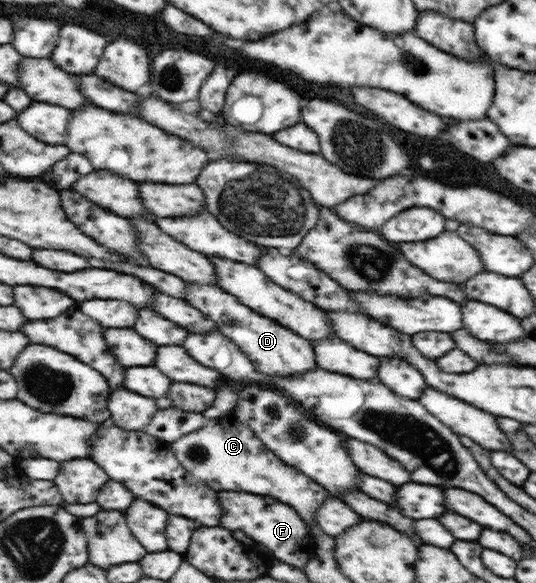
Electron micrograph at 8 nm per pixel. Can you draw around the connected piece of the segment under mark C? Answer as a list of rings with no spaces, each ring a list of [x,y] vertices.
[[[233,411],[219,419],[212,419],[201,431],[187,434],[171,446],[191,474],[199,476],[205,482],[211,482],[211,486],[215,486],[217,490],[245,490],[263,496],[273,494],[283,504],[295,509],[308,527],[317,525],[315,512],[317,508],[321,508],[325,498],[330,497],[328,490],[315,480],[311,480],[297,468],[284,464],[251,429],[250,424],[240,421]]]

